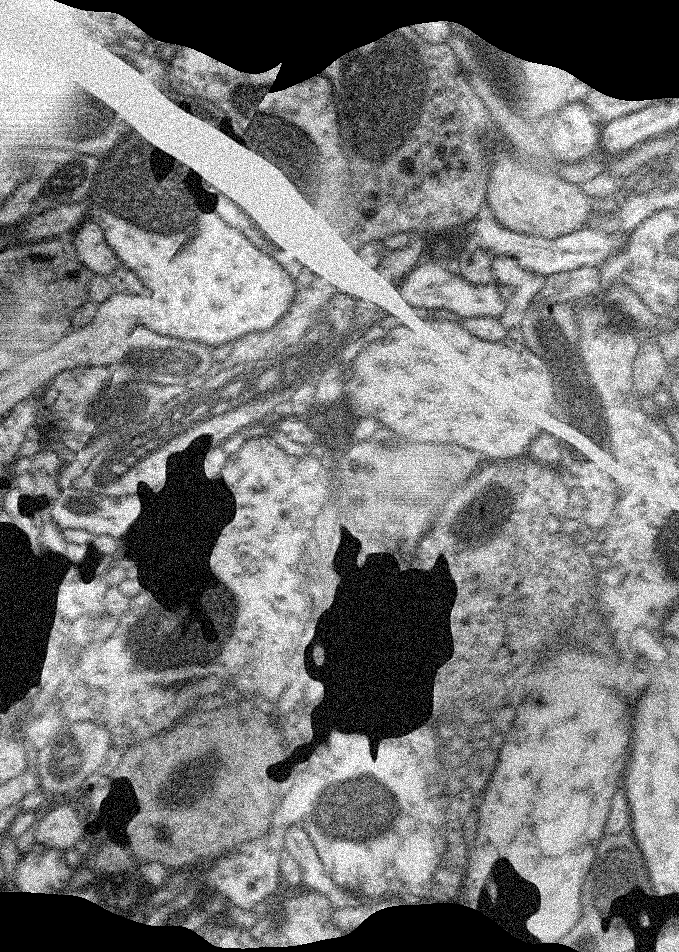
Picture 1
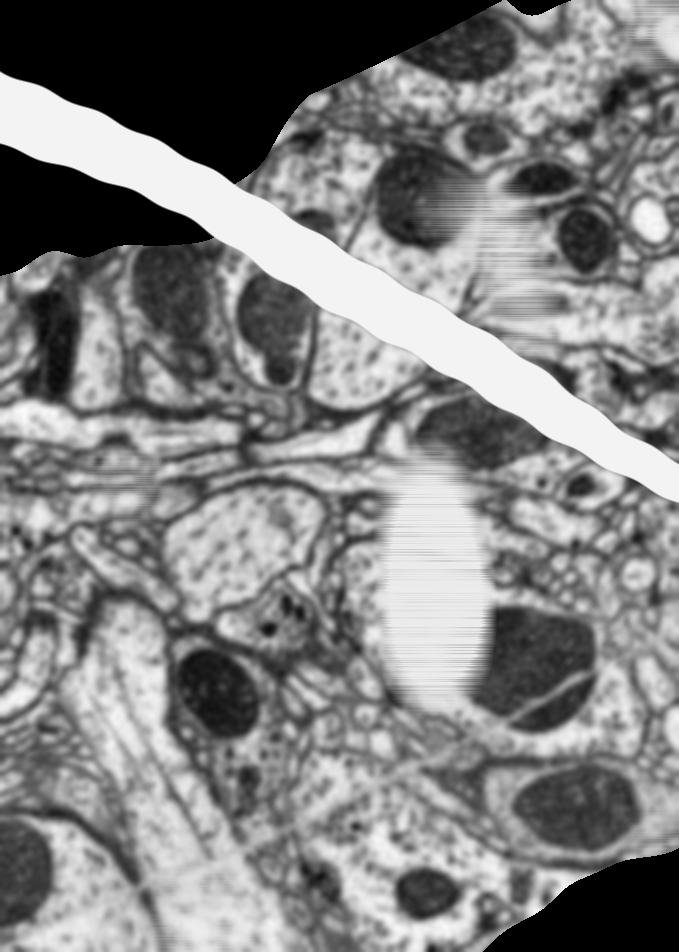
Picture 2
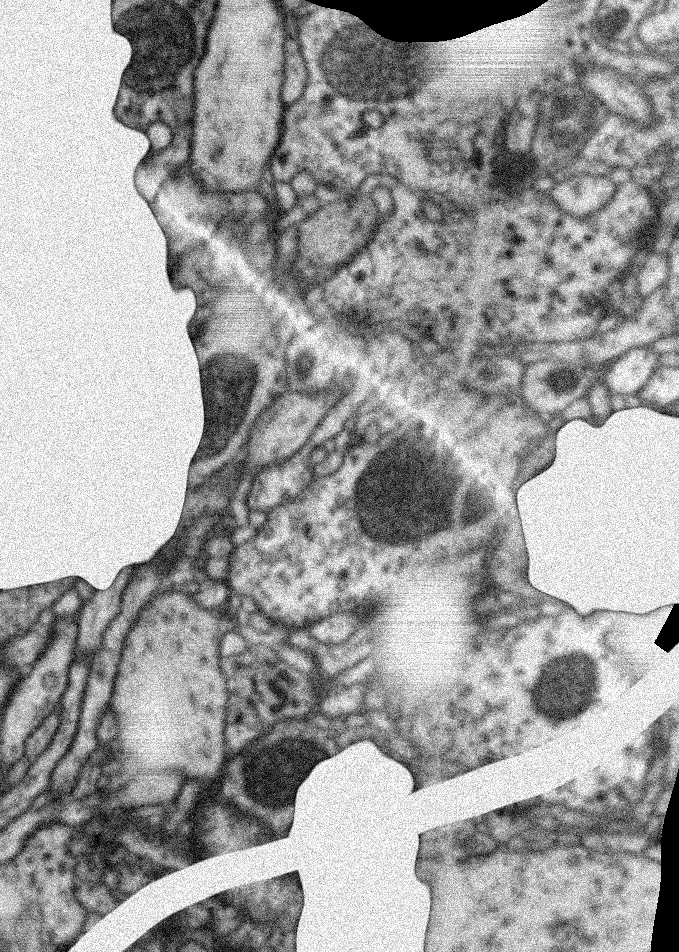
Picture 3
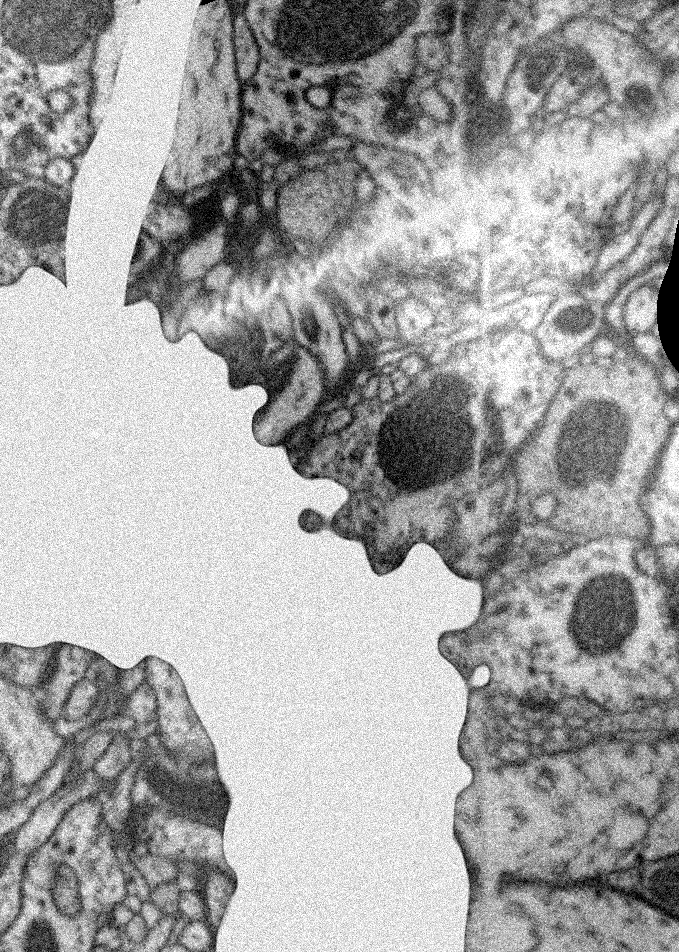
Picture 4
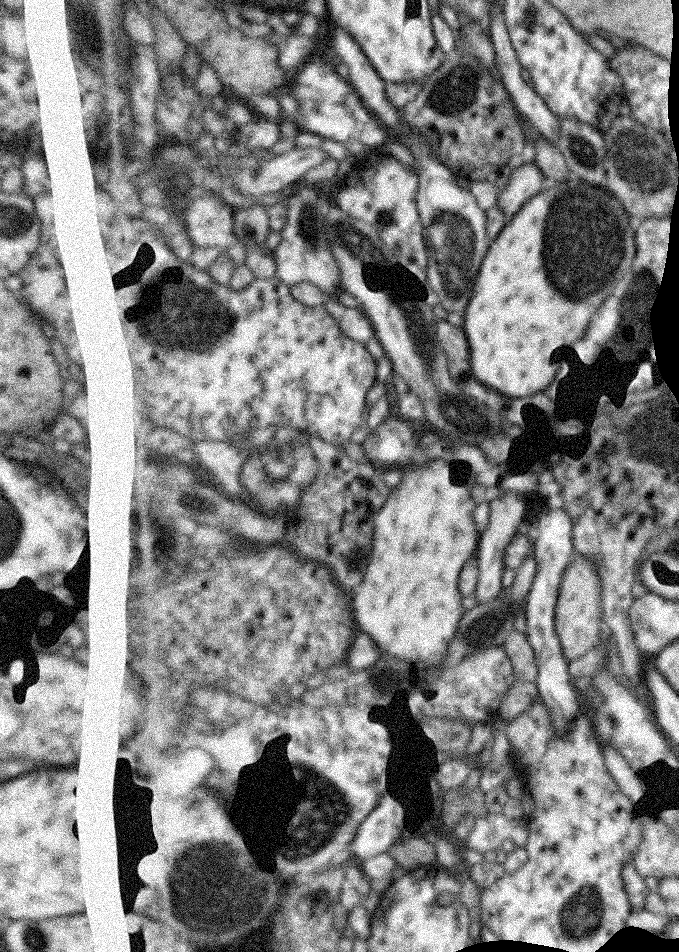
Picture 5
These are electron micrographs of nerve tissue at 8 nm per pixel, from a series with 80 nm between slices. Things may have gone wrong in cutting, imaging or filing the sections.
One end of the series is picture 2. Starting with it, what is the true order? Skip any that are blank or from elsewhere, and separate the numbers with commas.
2, 3, 4, 1, 5

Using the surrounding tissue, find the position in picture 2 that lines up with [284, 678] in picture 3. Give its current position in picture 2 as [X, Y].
[293, 640]

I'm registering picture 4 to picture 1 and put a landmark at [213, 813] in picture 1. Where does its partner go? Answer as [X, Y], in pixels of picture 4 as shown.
[619, 468]

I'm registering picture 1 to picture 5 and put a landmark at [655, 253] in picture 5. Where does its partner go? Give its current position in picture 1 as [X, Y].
[210, 78]

